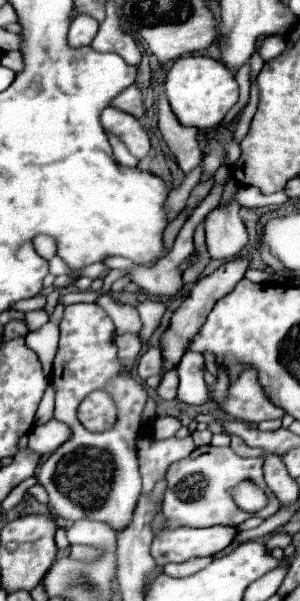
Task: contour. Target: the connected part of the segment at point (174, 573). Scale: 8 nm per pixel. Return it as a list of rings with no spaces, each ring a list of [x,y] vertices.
[[[208,556],[193,558],[193,560],[187,560],[187,562],[183,562],[183,564],[167,564],[167,566],[163,568],[163,572],[165,572],[167,576],[171,576],[171,578],[185,578],[185,576],[191,576],[191,574],[199,572],[201,568],[209,566],[214,559],[214,556]]]

